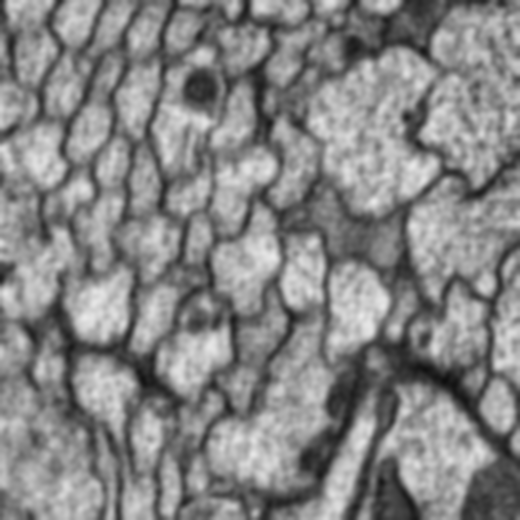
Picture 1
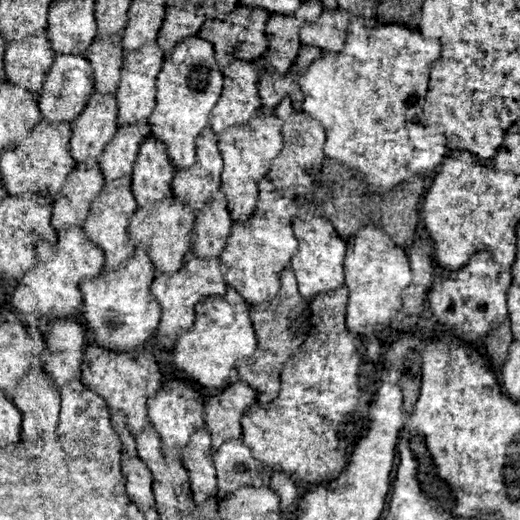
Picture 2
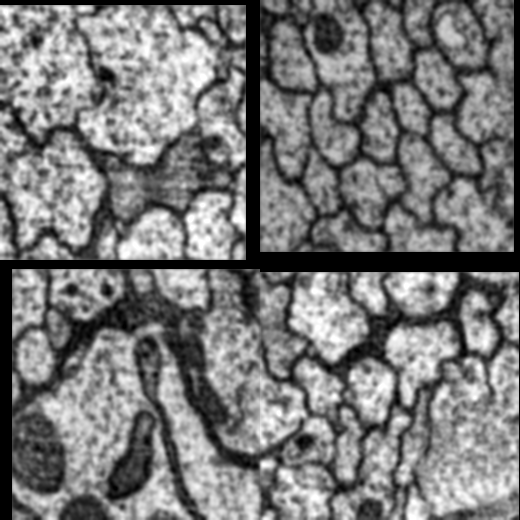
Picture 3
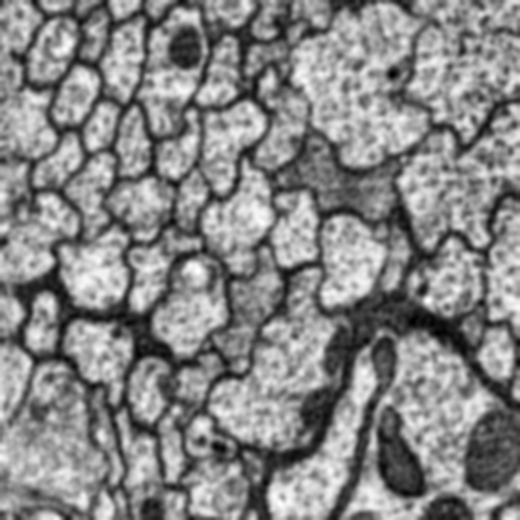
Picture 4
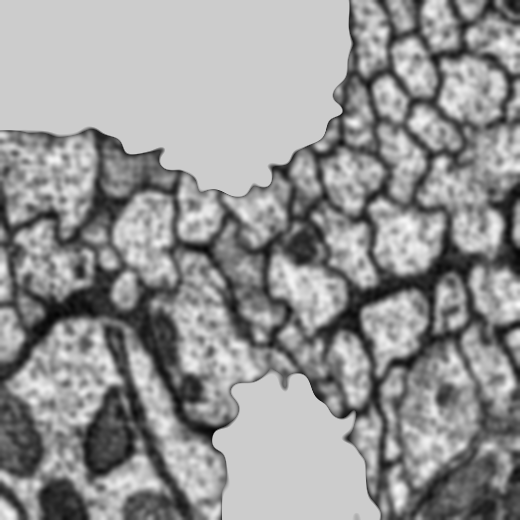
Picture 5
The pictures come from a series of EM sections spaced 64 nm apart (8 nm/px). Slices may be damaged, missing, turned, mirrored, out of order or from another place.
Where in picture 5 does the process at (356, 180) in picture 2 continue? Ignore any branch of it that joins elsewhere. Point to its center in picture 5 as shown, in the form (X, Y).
(123, 173)

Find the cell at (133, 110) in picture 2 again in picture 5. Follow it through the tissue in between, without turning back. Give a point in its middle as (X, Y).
(371, 24)

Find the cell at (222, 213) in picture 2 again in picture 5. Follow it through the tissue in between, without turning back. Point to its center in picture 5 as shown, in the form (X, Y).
(303, 173)

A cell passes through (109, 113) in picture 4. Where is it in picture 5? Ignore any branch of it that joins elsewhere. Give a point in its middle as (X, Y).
(391, 104)

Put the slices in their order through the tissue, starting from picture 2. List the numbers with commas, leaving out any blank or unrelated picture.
2, 3, 4, 1, 5

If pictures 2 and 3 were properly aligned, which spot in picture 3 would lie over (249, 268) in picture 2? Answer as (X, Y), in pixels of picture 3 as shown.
(286, 221)

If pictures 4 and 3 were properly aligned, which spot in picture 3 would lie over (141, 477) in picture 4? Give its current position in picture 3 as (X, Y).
(376, 488)

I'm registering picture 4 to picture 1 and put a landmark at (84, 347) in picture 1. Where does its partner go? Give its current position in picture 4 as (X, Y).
(80, 319)

